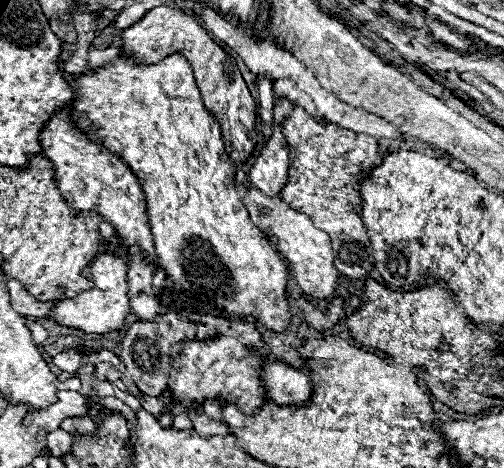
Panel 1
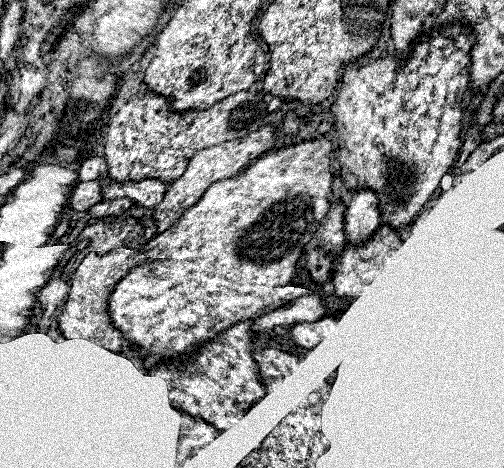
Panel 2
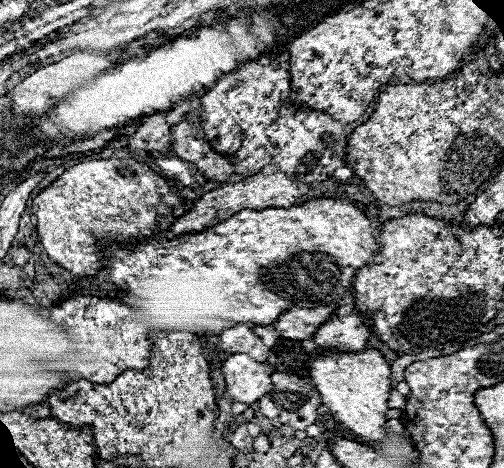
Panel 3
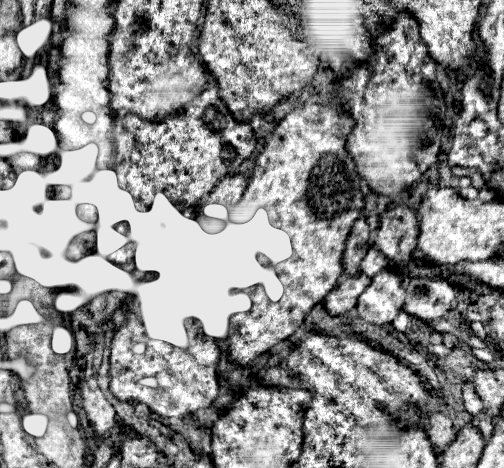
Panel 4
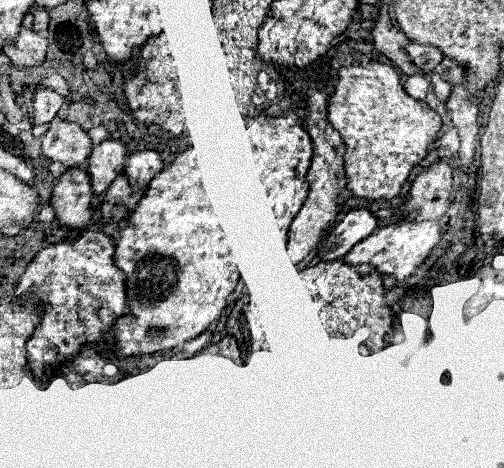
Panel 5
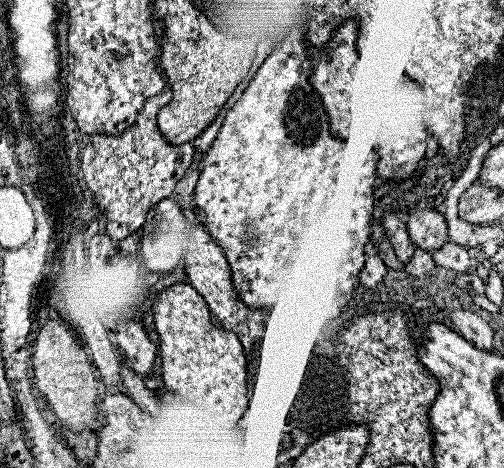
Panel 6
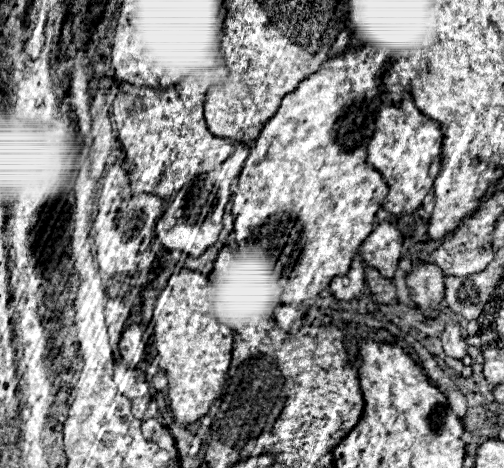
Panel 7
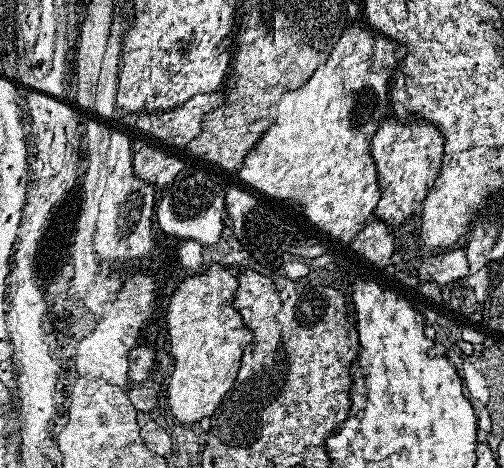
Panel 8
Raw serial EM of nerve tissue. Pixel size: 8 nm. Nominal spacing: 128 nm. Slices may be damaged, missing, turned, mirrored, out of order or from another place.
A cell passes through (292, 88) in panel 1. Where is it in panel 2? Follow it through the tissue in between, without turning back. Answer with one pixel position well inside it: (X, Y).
(86, 194)

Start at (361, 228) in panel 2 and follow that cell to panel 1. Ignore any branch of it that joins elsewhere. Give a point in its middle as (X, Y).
(285, 385)

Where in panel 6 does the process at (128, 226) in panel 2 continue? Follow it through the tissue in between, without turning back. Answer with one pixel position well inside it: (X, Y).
(209, 367)

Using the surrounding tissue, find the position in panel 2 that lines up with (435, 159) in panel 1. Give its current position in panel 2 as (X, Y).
(157, 52)

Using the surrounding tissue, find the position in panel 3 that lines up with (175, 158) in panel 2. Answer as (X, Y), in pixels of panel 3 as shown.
(258, 155)

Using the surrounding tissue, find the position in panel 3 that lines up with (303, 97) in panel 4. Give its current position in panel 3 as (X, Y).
(386, 211)

